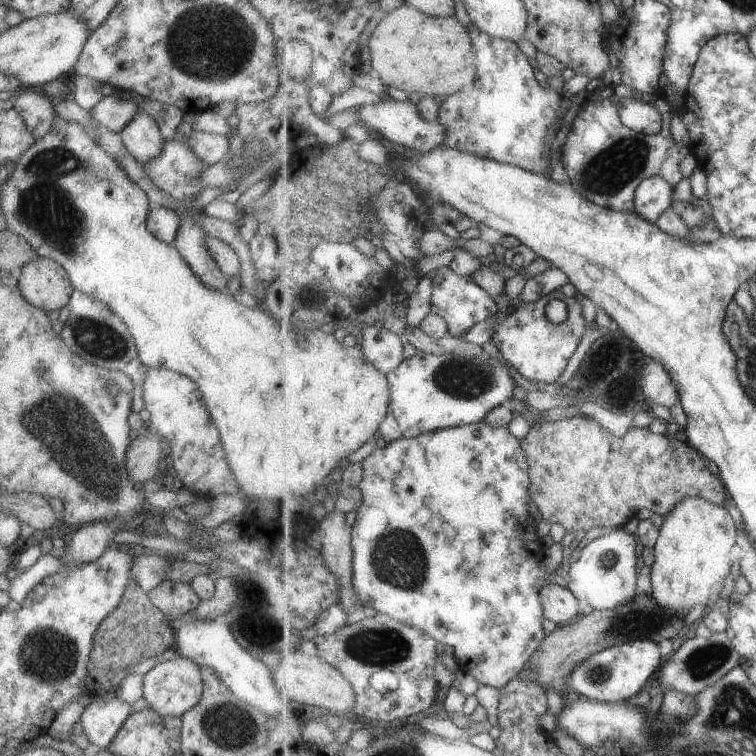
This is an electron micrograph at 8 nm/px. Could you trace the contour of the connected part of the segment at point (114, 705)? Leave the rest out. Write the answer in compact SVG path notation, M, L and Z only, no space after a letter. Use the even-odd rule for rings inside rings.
M115 696L107 700L92 700L82 712L80 724L91 744L107 749L126 719L133 713L132 705Z

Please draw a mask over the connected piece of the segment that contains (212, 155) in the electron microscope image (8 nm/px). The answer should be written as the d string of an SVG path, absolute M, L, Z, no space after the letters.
M193 131L186 136L186 144L207 167L212 164L221 165L224 158L230 153L228 136L216 133Z

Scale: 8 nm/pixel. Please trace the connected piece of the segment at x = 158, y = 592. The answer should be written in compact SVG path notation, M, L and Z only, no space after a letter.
M174 581L160 582L147 595L150 602L169 620L182 618L186 612L192 612L201 601L190 584Z

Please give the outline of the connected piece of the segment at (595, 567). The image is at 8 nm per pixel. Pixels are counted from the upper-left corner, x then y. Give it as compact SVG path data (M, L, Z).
M624 527L614 529L595 541L585 542L570 561L569 587L582 602L588 602L596 609L614 610L626 604L638 590L638 545L637 535L624 530Z

